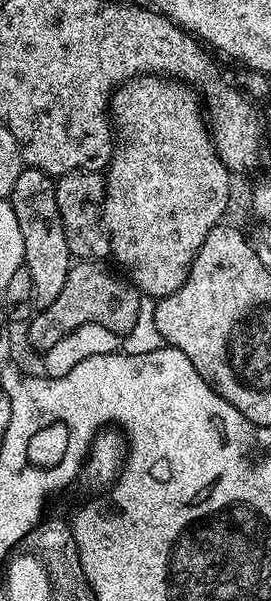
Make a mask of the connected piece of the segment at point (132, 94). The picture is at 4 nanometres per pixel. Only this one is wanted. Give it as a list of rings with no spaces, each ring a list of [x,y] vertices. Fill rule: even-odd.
[[[139,74],[136,78],[128,79],[121,83],[113,91],[112,98],[109,99],[108,113],[111,121],[119,135],[119,145],[114,149],[113,158],[109,161],[107,169],[104,171],[105,179],[105,200],[101,204],[101,223],[105,225],[105,232],[109,236],[109,248],[112,261],[117,261],[131,282],[142,295],[149,298],[159,299],[171,296],[189,278],[189,269],[203,244],[207,240],[207,232],[211,228],[222,225],[225,209],[229,206],[229,178],[231,172],[223,164],[223,160],[218,156],[217,149],[213,143],[213,136],[206,121],[207,114],[203,109],[202,99],[193,87],[186,82],[179,82],[176,78],[166,78],[159,74]]]

